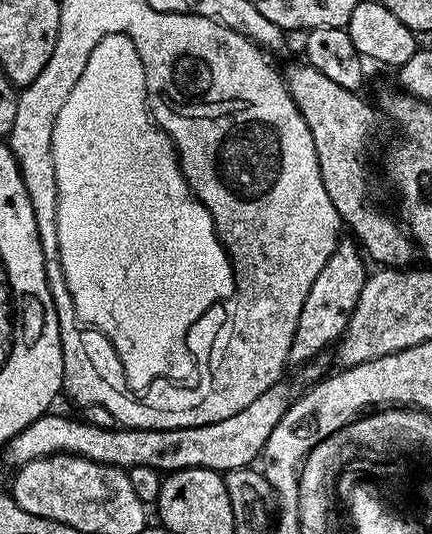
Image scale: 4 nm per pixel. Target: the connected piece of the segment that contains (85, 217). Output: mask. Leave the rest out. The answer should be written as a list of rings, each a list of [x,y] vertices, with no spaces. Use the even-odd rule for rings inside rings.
[[[112,34],[99,40],[99,44],[95,44],[87,60],[87,68],[83,68],[79,80],[75,80],[75,88],[71,88],[71,96],[63,100],[63,108],[59,108],[59,116],[55,116],[53,159],[55,160],[55,180],[59,188],[59,220],[57,221],[59,260],[63,264],[63,276],[67,280],[71,300],[75,300],[75,312],[78,318],[86,326],[102,330],[107,340],[111,340],[115,352],[121,358],[127,384],[133,391],[142,392],[141,390],[147,389],[156,378],[174,378],[172,381],[177,384],[192,379],[193,358],[185,347],[185,337],[195,320],[207,313],[213,305],[224,303],[234,293],[233,265],[229,262],[225,245],[217,236],[213,217],[209,215],[207,208],[203,208],[201,201],[193,195],[183,176],[181,163],[177,160],[176,146],[169,139],[169,135],[164,134],[157,127],[157,123],[149,117],[143,60],[139,60],[139,52],[126,34]]]

